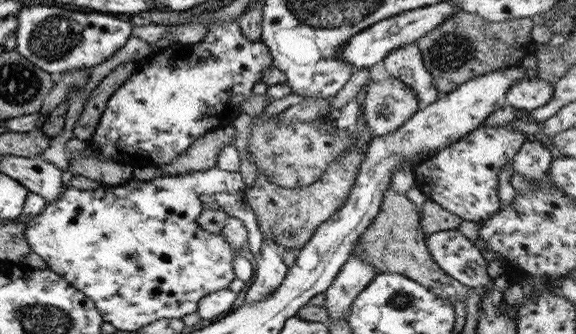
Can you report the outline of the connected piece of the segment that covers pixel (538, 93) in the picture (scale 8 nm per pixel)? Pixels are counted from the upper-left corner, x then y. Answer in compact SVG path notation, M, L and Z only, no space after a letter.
M537 77L523 78L523 81L509 87L504 100L505 104L515 108L531 111L545 106L553 97L552 86Z

